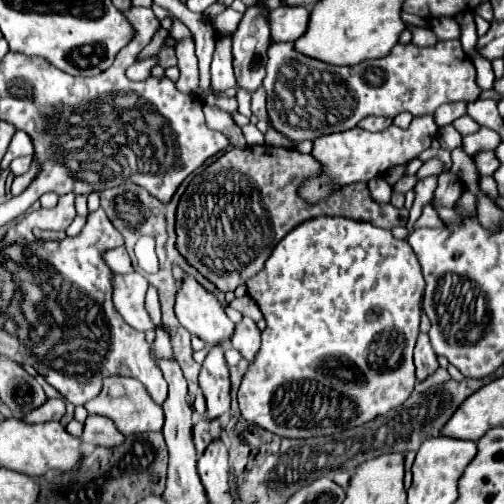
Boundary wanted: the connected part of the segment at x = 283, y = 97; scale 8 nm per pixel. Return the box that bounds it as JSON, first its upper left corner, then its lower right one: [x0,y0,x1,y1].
[262,40,482,142]

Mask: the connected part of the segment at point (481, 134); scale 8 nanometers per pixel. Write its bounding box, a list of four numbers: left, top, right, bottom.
[462,128,500,154]

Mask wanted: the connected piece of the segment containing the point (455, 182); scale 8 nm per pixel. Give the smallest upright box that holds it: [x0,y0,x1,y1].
[432,172,460,208]

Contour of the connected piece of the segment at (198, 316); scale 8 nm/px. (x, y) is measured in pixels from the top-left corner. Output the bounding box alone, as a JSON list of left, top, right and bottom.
[176,276,234,348]

